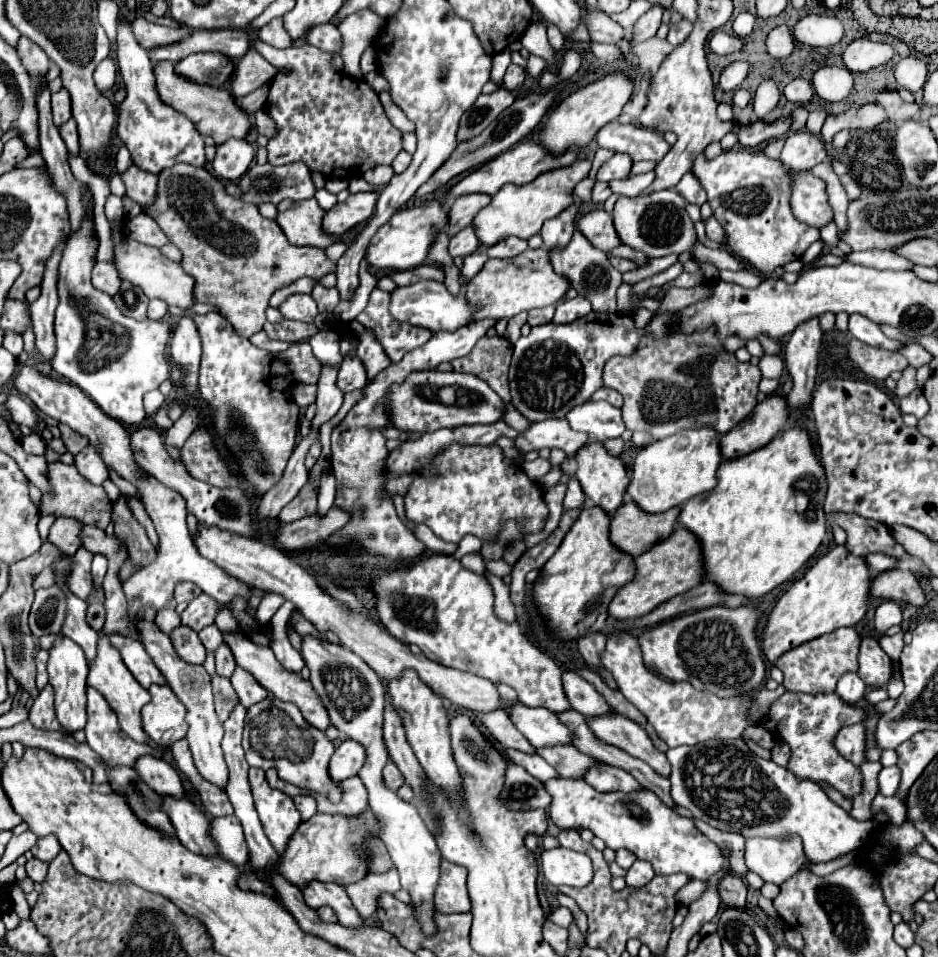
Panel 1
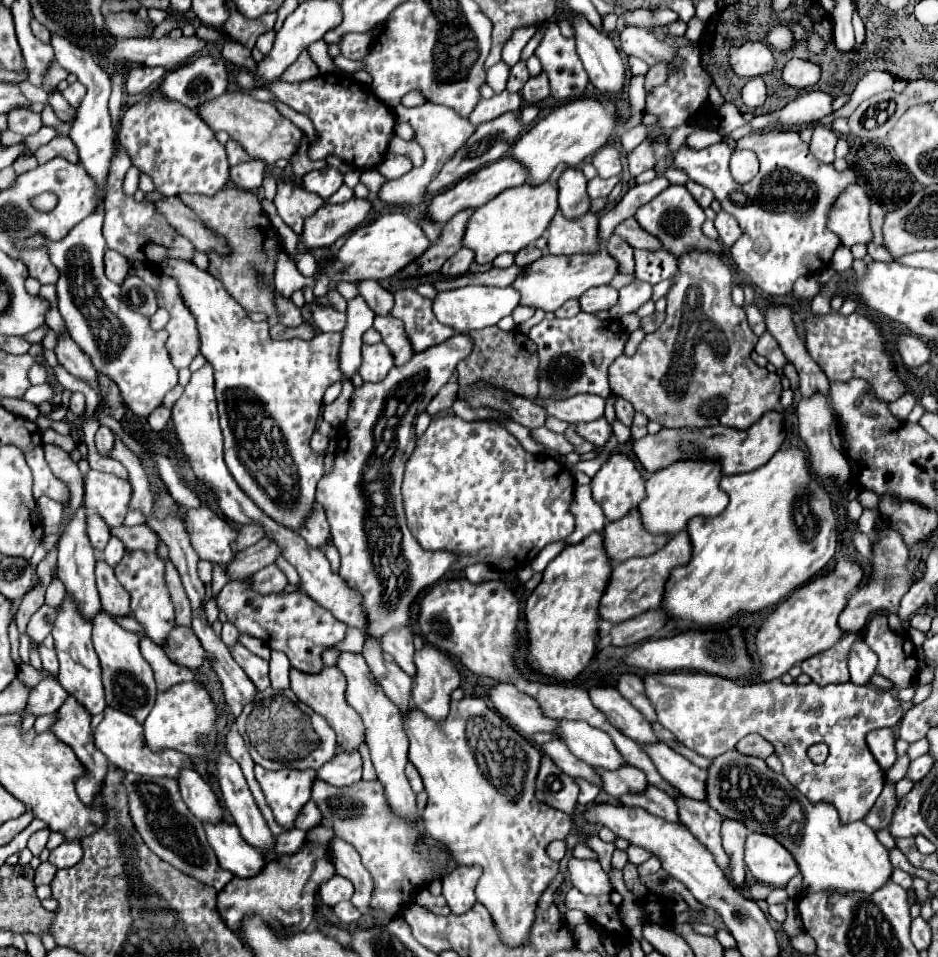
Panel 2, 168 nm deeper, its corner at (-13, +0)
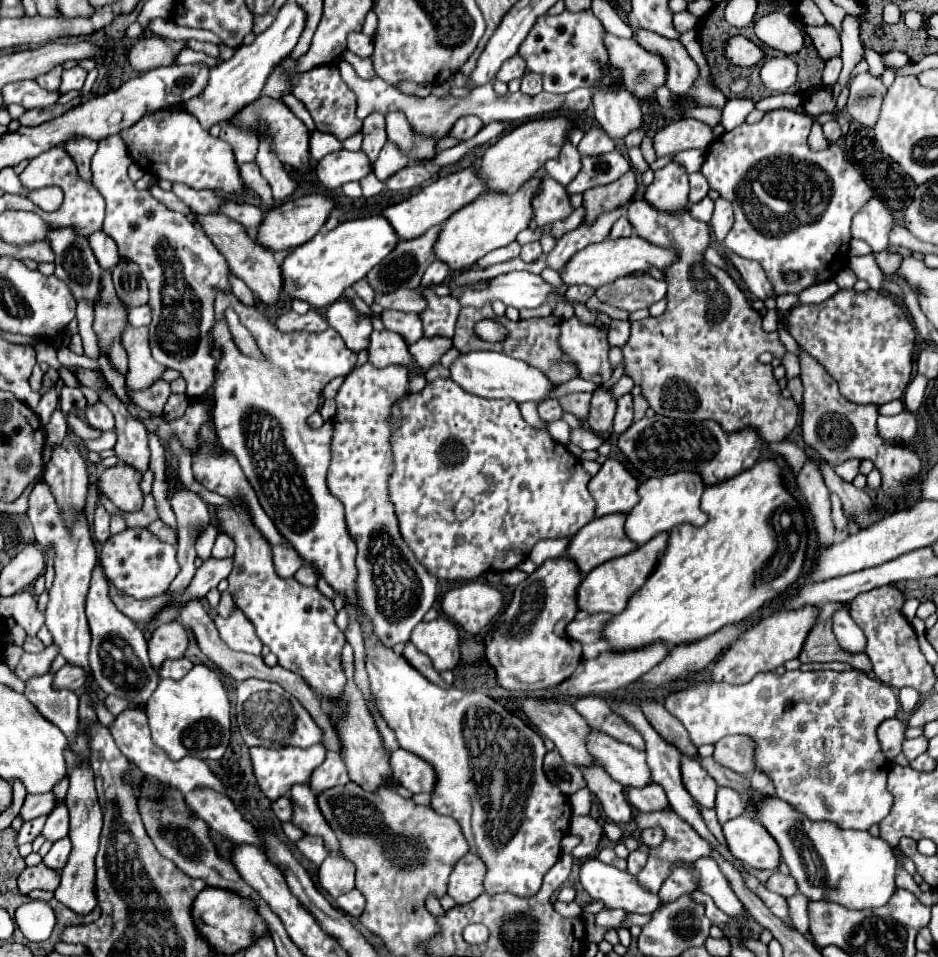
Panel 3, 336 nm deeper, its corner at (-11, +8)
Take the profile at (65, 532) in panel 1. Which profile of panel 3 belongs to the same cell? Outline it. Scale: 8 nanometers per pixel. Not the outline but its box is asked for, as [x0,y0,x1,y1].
[93,504,109,542]

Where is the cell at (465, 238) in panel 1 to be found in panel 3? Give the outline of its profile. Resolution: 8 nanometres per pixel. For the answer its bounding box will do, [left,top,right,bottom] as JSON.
[421,260,451,288]

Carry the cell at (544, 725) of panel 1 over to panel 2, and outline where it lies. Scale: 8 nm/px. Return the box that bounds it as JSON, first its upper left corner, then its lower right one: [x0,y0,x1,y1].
[559,720,625,770]

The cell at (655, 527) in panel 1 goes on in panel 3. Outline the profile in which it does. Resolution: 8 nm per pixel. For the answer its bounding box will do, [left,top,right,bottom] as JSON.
[565,514,637,574]

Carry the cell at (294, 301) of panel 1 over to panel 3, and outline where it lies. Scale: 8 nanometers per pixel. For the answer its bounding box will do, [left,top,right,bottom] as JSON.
[325,300,373,354]

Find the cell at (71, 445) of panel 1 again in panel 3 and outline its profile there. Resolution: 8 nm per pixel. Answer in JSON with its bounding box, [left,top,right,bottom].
[93,270,127,374]

